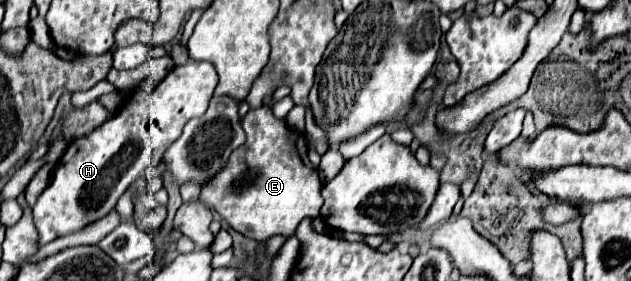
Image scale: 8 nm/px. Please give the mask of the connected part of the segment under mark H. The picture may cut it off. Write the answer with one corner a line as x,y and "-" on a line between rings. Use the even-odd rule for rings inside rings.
190,60
186,66
176,66
152,92
142,88
134,90
114,118
92,134
74,140
66,148
62,162
54,168
50,186
44,188
32,208
34,224
40,234
38,246
80,230
114,210
126,188
150,164
160,162
164,150
182,134
184,124
204,114
216,82
218,74
210,62

